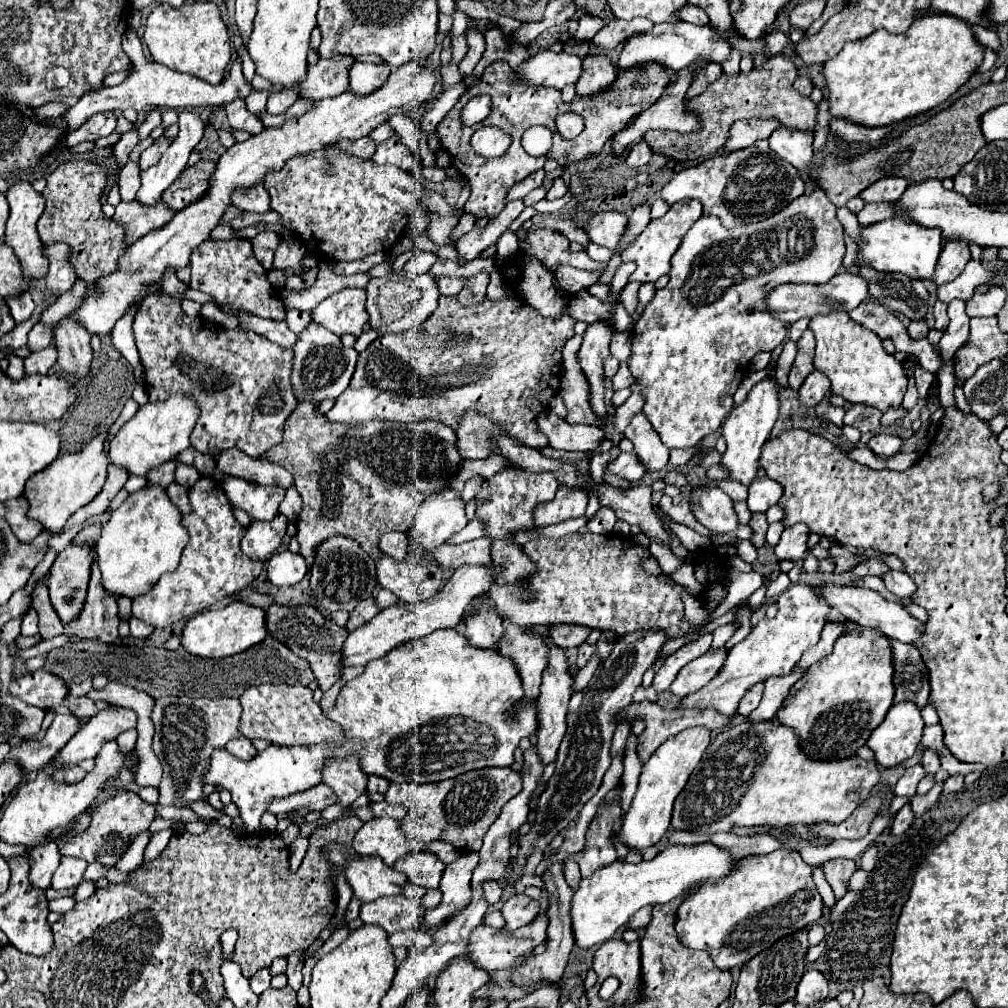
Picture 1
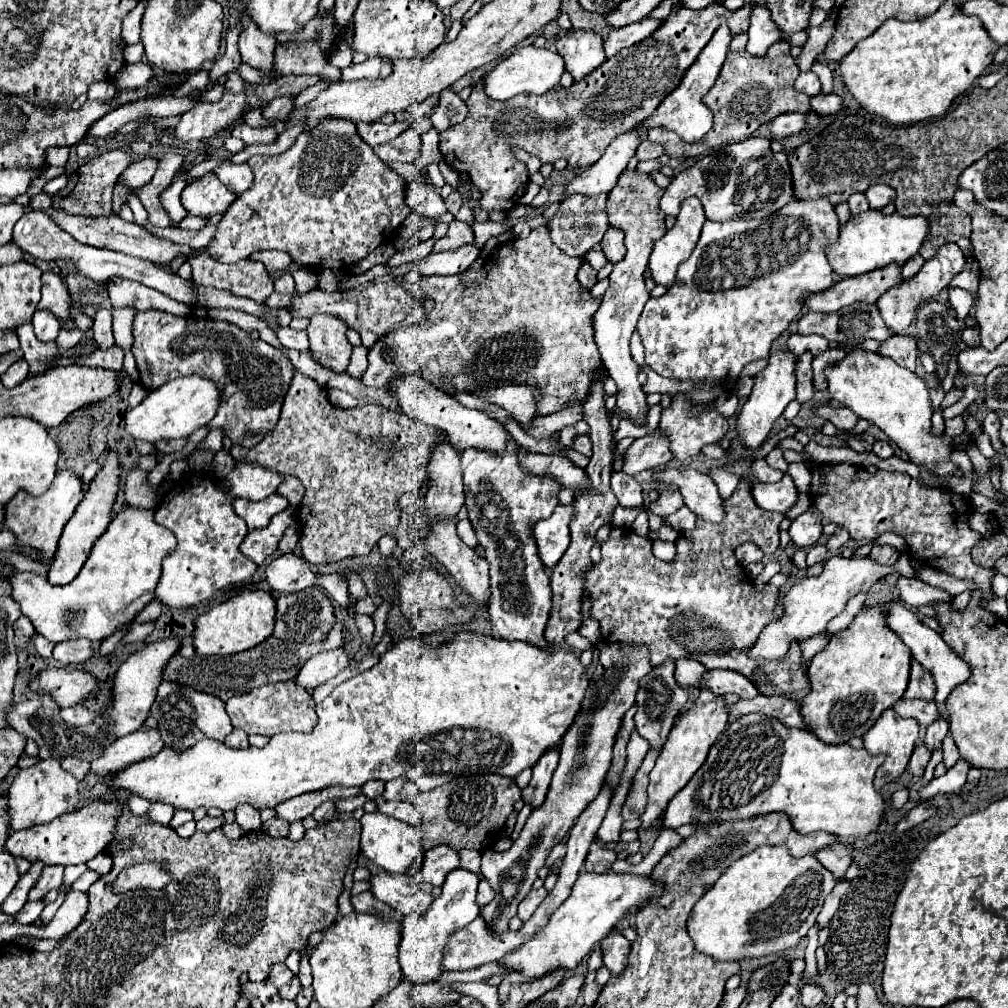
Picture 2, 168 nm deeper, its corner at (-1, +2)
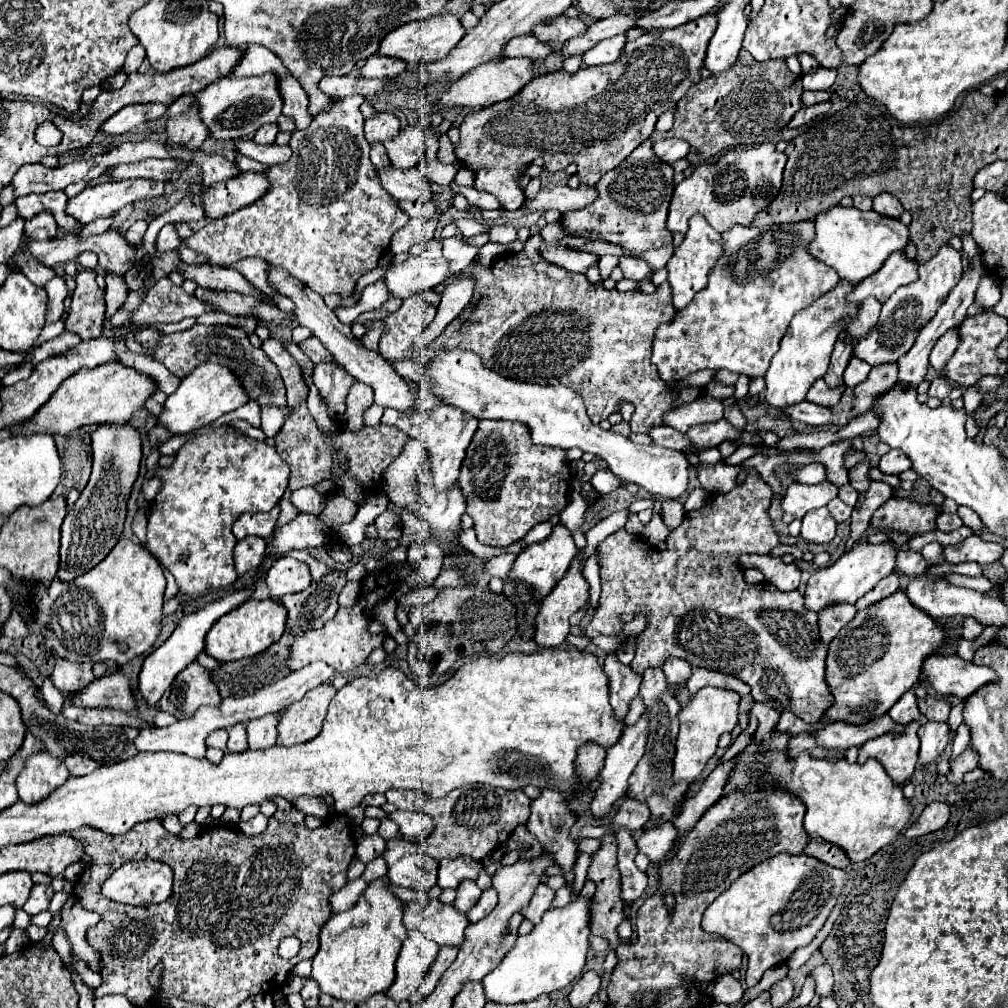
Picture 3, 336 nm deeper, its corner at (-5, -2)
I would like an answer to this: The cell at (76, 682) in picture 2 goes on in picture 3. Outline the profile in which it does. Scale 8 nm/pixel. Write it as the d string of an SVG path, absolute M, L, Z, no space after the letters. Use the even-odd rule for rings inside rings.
M123 672L95 678L83 690L71 694L67 700L69 704L83 708L117 708L125 712L135 708L135 700L129 690L129 680Z

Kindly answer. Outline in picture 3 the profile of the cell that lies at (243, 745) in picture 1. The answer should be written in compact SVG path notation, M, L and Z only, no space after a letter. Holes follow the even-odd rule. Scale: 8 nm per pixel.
M235 724L227 728L229 732L229 742L227 742L227 750L229 752L243 752L247 750L247 732L245 732L245 724Z

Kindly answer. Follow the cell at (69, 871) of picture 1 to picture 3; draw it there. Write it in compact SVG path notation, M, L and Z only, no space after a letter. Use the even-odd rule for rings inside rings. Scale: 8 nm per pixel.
M35 884L31 888L31 894L29 894L29 900L25 902L23 910L27 914L39 914L39 912L45 912L49 902L53 898L53 886L51 884Z

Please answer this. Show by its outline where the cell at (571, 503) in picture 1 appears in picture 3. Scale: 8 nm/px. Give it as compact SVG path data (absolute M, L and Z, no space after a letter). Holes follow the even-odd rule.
M561 522L553 526L553 532L549 538L545 538L543 542L537 542L537 544L531 544L527 546L515 560L513 568L511 568L511 576L521 580L521 582L527 582L531 588L535 588L535 592L539 592L539 598L543 598L561 578L563 578L563 572L567 572L571 560L575 558L577 554L577 546L573 542L573 536L571 532L567 530L567 526L563 526Z

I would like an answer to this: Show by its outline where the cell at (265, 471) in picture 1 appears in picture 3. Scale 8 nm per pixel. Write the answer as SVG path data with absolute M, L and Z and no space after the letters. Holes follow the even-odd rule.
M299 488L291 494L291 502L299 512L309 512L319 516L325 508L325 496L321 496L315 488Z

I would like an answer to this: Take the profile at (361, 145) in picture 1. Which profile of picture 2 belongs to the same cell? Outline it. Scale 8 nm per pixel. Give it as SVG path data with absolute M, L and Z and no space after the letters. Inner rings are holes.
M383 122L357 124L359 136L361 136L369 146L379 146L379 144L391 142L391 140L397 138L405 128L407 128L407 124L403 124L403 122L393 122L393 124L383 124Z

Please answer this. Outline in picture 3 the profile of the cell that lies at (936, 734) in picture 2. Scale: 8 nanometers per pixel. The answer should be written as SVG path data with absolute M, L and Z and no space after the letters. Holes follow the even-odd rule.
M927 696L923 700L919 700L919 708L923 712L923 716L929 722L947 722L951 704L945 698L935 698L935 696Z

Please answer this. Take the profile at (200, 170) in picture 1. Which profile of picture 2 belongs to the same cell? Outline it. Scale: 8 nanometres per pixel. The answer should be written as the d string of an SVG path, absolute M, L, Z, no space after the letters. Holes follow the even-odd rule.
M213 172L187 184L181 194L181 202L187 208L187 212L193 216L203 216L203 218L209 218L213 214L223 214L235 198L237 196L229 192L219 182L219 178L213 176Z

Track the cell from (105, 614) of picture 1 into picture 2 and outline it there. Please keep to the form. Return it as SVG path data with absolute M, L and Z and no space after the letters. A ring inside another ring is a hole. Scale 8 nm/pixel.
M69 640L65 644L57 644L53 648L53 658L57 662L61 662L63 666L69 664L81 664L87 662L89 658L93 658L99 650L99 642L91 642L91 640Z

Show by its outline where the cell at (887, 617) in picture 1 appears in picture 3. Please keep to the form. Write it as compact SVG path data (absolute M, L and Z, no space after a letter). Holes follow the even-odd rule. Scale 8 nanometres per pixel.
M933 652L923 660L925 680L941 696L957 696L965 700L983 684L995 680L995 672L987 666L977 666L957 654Z

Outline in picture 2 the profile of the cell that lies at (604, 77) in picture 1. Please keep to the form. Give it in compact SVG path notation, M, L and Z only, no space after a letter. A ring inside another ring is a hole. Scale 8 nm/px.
M565 30L555 36L555 48L565 60L565 68L575 80L585 78L599 68L607 56L603 50L603 38L591 30Z

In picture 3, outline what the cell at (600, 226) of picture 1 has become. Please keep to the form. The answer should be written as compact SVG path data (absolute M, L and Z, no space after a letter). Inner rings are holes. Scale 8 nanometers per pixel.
M621 256L619 258L619 268L623 270L625 278L631 278L631 280L643 280L649 272L647 262L639 260L639 258L633 258L633 256Z

